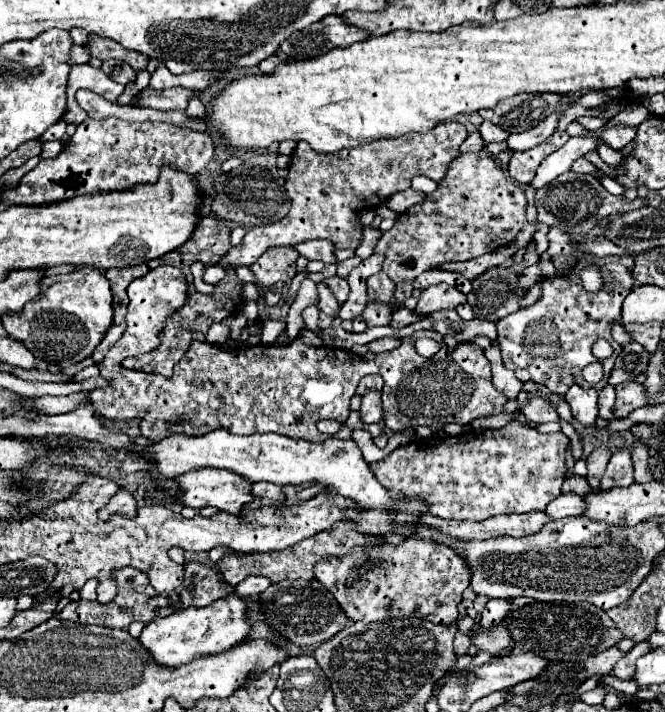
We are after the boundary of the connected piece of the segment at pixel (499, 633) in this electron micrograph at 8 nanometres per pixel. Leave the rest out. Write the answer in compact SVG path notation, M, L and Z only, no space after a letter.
M503 622L499 626L495 626L493 630L489 630L489 632L485 632L481 626L475 626L473 632L475 632L475 636L471 638L471 642L479 650L485 650L485 652L489 652L493 656L509 654L509 652L505 652L505 648L511 648L513 646L511 634L509 634L509 630L505 630L505 624Z

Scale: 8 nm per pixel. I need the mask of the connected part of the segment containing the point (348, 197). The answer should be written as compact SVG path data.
M445 122L435 126L429 134L405 134L401 138L379 139L365 146L341 150L337 154L317 154L307 142L299 142L291 154L289 178L285 190L291 198L289 214L275 224L253 226L247 230L241 244L233 246L217 264L205 266L203 278L209 284L217 284L225 278L229 268L251 266L265 250L273 246L295 246L303 240L325 238L337 248L357 248L361 240L361 228L355 224L357 212L365 208L377 208L399 190L411 186L411 178L417 174L429 176L439 182L445 176L449 162L459 154L459 144L467 138L467 130L459 122Z

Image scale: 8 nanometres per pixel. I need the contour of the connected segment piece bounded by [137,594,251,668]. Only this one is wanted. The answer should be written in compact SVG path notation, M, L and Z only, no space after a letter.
M229 594L221 600L215 600L215 604L205 606L205 608L185 608L181 612L175 612L165 618L155 618L149 622L141 636L137 638L145 650L153 656L153 660L163 666L163 668L177 668L181 664L189 664L197 656L209 656L209 654L219 654L235 644L243 642L243 638L249 632L249 622L245 618L245 602Z

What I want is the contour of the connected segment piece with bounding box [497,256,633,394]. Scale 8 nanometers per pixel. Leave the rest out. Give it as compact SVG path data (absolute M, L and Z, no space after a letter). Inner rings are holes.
M607 256L607 258L585 258L585 262L577 262L573 272L567 276L553 276L553 278L543 278L543 296L529 308L521 308L515 314L509 314L505 318L501 318L497 322L497 340L499 340L499 348L501 348L501 356L503 356L503 364L507 368L525 368L533 382L539 382L543 386L547 386L551 392L555 394L565 394L569 390L569 386L579 384L581 388L593 388L593 384L587 384L581 376L581 370L595 362L595 356L591 356L591 346L595 340L605 338L613 344L615 354L619 354L621 344L617 344L611 336L611 328L609 324L619 318L621 312L621 302L625 300L625 294L629 294L629 290L633 288L633 278L631 278L631 270L633 270L633 258L625 256ZM591 264L599 264L603 270L609 270L609 274L605 274L605 284L599 292L587 292L581 286L581 278L579 272L585 266Z

